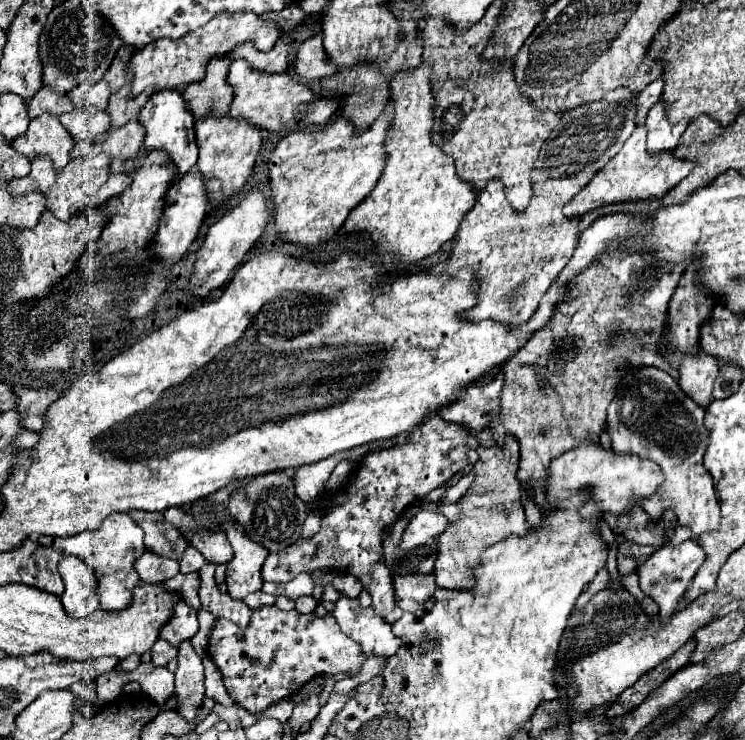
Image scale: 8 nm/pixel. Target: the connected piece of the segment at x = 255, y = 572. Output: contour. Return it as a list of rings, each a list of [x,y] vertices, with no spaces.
[[[223,509],[223,531],[233,547],[233,559],[227,563],[227,575],[225,575],[225,585],[231,597],[243,599],[249,593],[255,593],[261,589],[263,579],[261,579],[261,565],[269,551],[255,541],[251,541],[235,519],[227,515]]]

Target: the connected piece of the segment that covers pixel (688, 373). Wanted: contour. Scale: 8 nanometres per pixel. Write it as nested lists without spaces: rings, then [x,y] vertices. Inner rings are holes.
[[[699,353],[695,357],[687,357],[679,373],[681,391],[699,407],[707,409],[707,405],[713,401],[713,383],[719,375],[719,367],[715,365],[715,361],[711,361],[707,353]]]

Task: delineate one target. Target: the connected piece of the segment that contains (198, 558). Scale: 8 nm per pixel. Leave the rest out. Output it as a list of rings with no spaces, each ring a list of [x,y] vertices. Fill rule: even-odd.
[[[189,545],[185,549],[185,553],[183,553],[183,557],[181,557],[179,563],[181,563],[181,573],[195,573],[195,571],[199,571],[203,567],[205,557],[195,547]]]

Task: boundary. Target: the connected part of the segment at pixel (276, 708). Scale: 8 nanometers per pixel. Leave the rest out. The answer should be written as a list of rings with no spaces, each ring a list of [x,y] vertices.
[[[289,697],[280,701],[280,703],[270,706],[270,708],[262,712],[255,713],[255,715],[257,715],[257,719],[272,717],[279,720],[281,723],[285,723],[285,721],[291,717],[294,707],[295,704],[292,698]]]

